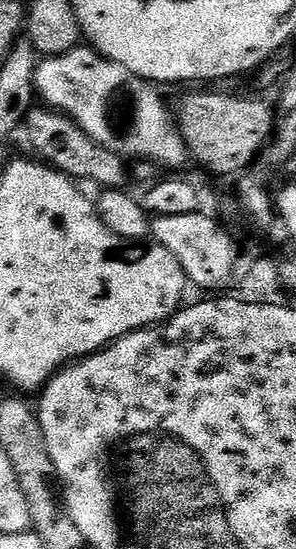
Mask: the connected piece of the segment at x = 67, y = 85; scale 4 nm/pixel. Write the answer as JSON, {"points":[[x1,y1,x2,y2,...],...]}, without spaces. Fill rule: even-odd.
{"points":[[79,46,71,52,43,59,38,65,38,72,34,75,34,87,45,107,71,116,76,126,80,126,80,130,88,134,88,138,92,138,97,144,118,156,123,158,135,156,133,158,135,161,149,162,155,166,163,164,166,168,178,168,182,163,187,163,186,141,182,138,171,109,170,112,166,109,161,94,154,89,157,87,151,81,132,74,124,66,104,58,89,46]]}

